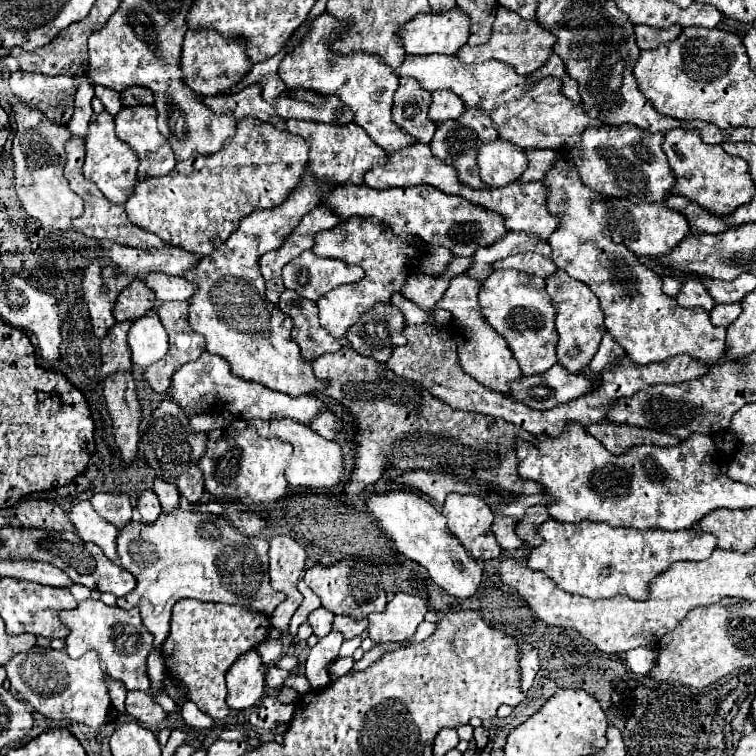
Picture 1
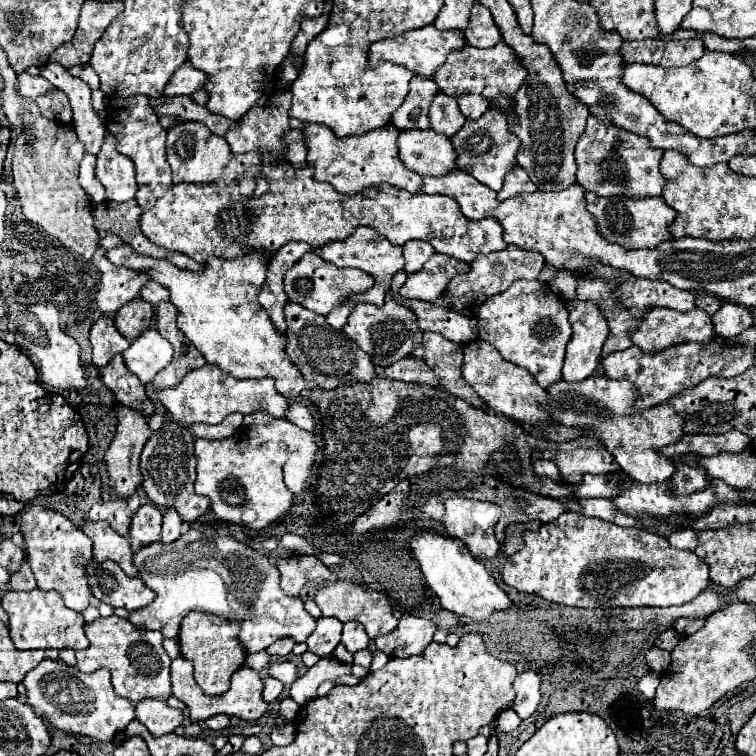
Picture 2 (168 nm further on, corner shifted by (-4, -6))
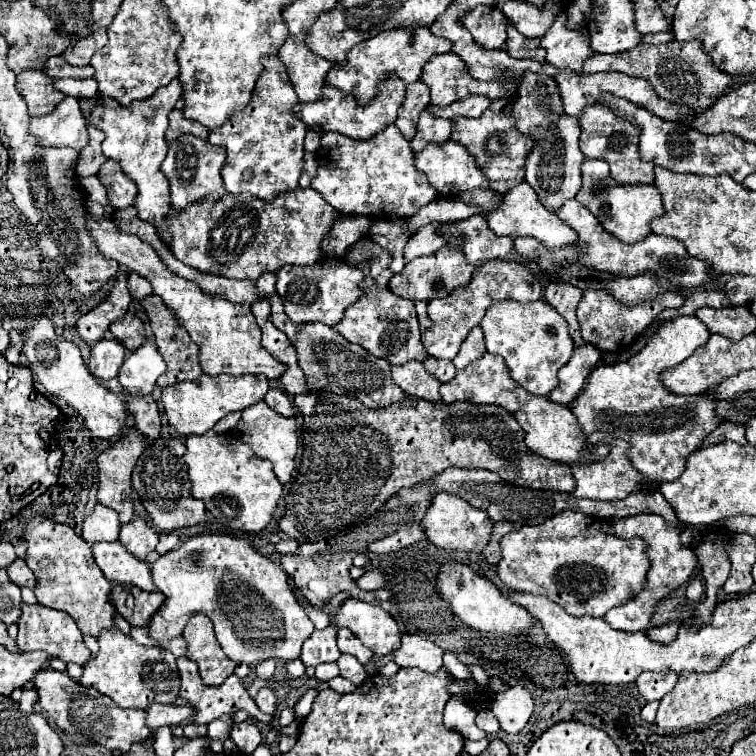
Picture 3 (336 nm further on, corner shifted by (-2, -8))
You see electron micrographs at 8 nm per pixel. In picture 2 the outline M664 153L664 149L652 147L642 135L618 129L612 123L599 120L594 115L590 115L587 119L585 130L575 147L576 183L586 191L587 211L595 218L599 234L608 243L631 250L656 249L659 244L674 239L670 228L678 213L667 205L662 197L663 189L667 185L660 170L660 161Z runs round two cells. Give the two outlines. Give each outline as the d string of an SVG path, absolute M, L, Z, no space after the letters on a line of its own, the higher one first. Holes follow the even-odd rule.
M590 115L575 147L576 183L586 192L600 197L635 199L662 196L667 185L660 170L664 153L664 149L652 147L642 135L618 129L612 123Z
M585 192L587 211L595 218L598 232L608 243L621 245L624 249L656 249L659 244L673 240L671 224L677 211L665 203L662 196L625 199L625 197L600 197Z

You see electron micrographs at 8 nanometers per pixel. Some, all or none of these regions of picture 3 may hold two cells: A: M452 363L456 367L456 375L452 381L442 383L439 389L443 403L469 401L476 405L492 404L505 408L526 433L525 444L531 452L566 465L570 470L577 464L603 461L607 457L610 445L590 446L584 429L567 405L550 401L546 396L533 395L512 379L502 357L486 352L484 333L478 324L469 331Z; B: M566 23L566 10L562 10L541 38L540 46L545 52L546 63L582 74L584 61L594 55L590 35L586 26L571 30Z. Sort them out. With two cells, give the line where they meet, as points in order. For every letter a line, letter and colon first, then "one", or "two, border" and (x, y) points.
A: two, border (485, 351), (465, 368), (456, 370)
B: one

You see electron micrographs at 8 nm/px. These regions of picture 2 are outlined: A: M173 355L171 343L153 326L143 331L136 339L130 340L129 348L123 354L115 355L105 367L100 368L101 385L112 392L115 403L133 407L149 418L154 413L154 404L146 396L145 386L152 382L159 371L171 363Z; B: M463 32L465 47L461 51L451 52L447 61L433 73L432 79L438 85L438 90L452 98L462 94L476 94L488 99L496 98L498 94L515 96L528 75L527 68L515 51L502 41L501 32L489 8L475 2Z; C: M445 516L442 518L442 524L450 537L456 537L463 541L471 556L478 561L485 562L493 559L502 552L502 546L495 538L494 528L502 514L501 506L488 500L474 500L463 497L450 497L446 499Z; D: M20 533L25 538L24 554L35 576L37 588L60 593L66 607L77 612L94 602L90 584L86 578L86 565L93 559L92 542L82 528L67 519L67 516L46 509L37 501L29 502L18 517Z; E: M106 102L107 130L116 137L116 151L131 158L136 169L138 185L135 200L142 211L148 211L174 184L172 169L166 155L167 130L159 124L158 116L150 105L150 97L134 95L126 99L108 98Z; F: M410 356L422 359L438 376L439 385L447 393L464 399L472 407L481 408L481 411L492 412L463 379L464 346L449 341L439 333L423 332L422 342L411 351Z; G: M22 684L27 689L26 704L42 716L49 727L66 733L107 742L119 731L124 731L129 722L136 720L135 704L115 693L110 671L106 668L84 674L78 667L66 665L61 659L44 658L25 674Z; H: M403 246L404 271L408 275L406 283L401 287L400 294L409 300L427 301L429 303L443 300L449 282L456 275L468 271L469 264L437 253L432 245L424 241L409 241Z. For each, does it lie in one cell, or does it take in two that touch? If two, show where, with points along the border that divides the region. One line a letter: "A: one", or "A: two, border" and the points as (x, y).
A: two, border (122, 354), (126, 367), (144, 386)
B: two, border (501, 41), (499, 40), (488, 48), (473, 47), (470, 44), (466, 44)
C: one
D: one
E: one
F: one
G: one
H: two, border (436, 253), (417, 271), (408, 276)

